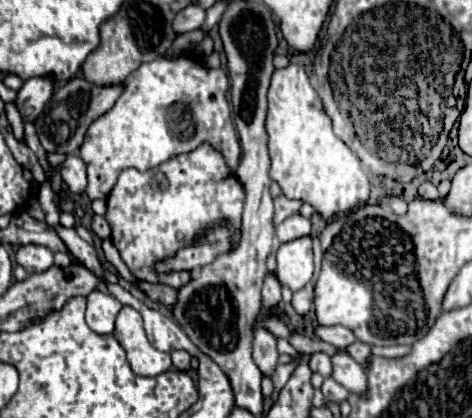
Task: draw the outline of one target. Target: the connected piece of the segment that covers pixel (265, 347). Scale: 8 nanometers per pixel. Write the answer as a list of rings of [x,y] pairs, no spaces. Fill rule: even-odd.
[[[255,328],[253,332],[253,360],[263,374],[273,374],[277,366],[277,340],[265,328]]]

